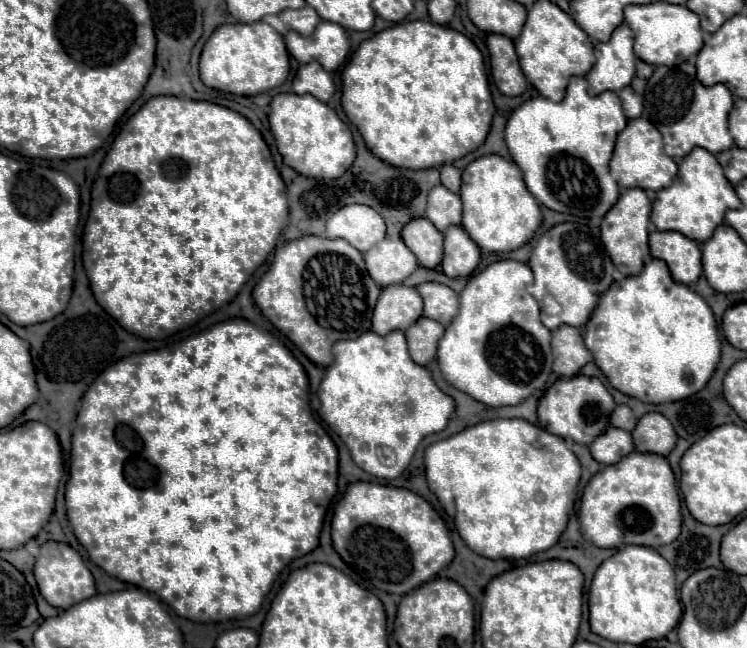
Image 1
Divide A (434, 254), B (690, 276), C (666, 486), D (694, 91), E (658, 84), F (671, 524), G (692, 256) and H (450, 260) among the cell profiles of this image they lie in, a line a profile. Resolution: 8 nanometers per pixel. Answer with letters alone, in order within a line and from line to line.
A
B G
C F
D E
H

